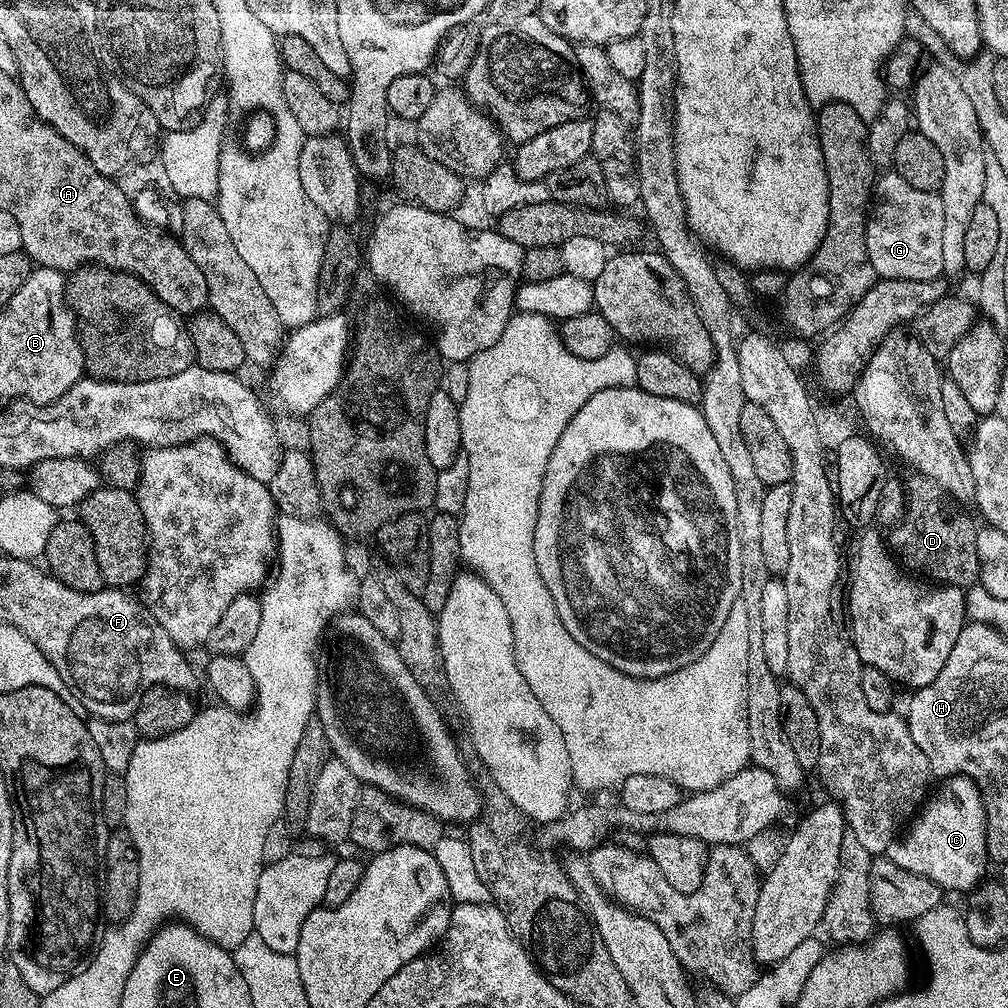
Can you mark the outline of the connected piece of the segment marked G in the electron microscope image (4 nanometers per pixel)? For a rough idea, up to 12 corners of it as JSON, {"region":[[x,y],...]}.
{"region":[[875,181],[866,254],[885,280],[939,280],[942,198]]}

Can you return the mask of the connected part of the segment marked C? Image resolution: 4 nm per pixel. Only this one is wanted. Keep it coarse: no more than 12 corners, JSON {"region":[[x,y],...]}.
{"region":[[950,776],[886,855],[945,893],[990,867],[980,787]]}

